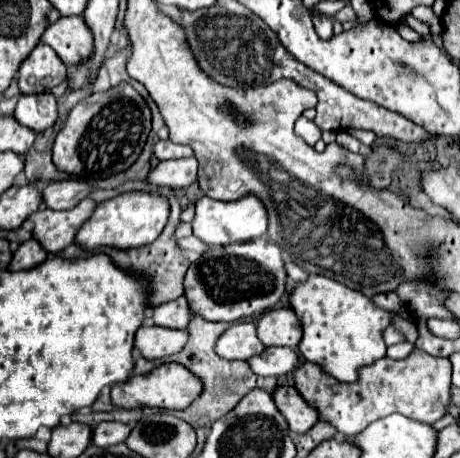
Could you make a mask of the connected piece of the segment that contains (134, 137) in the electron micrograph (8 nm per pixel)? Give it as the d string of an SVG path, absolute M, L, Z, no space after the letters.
M120 83L104 93L92 93L70 111L54 139L52 161L60 171L76 179L104 179L126 171L140 157L148 133L150 109L146 101L128 83Z

